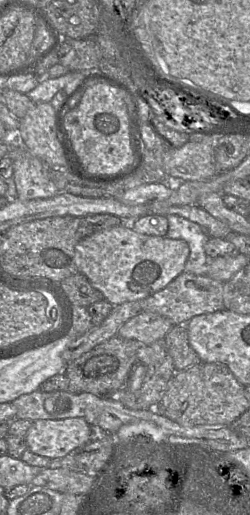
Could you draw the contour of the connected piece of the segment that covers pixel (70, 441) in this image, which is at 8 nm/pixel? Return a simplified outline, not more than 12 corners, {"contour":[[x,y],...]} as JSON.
{"contour":[[80,417],[32,421],[28,450],[53,461],[81,449]]}

